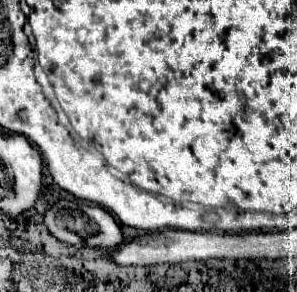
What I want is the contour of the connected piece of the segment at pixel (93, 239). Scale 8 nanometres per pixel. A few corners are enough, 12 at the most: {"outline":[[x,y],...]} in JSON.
{"outline":[[58,200],[44,218],[62,242],[114,250],[124,234],[114,216]]}

